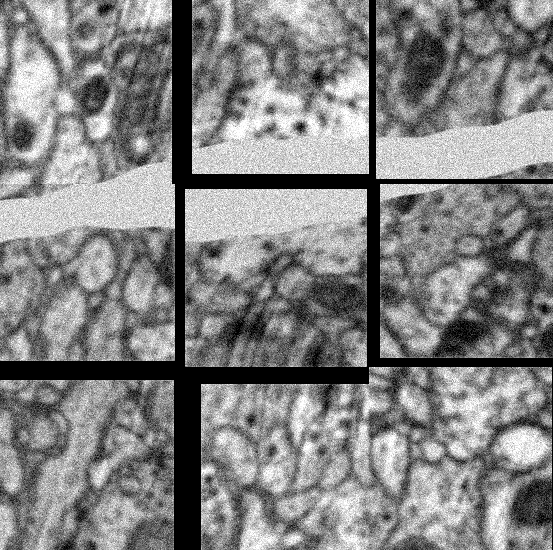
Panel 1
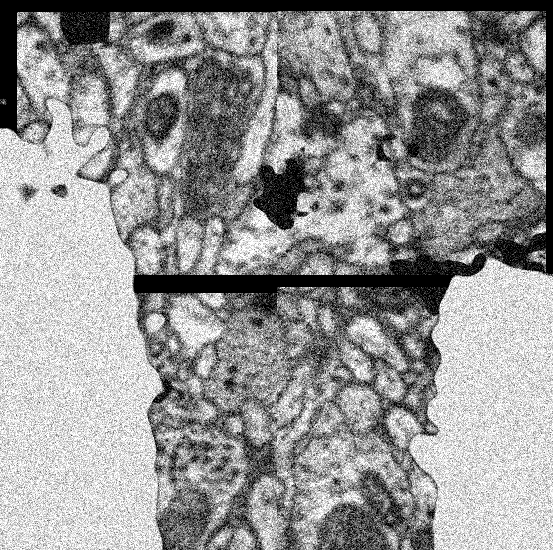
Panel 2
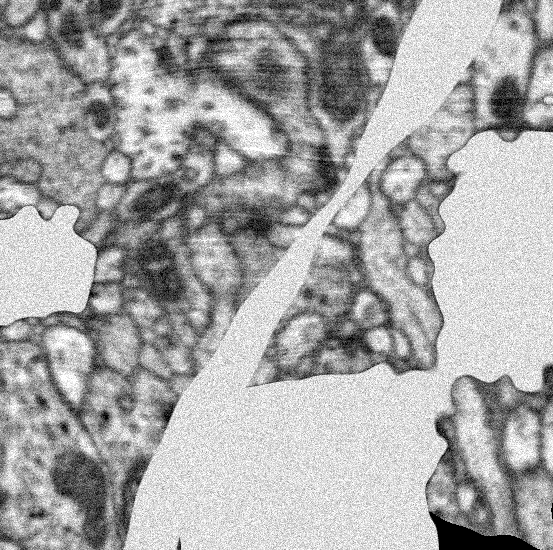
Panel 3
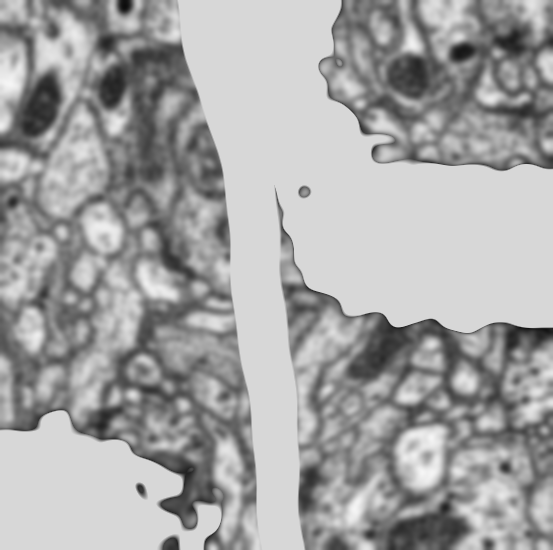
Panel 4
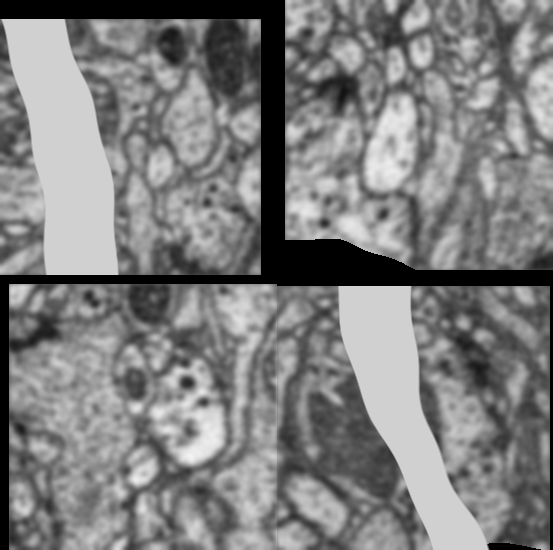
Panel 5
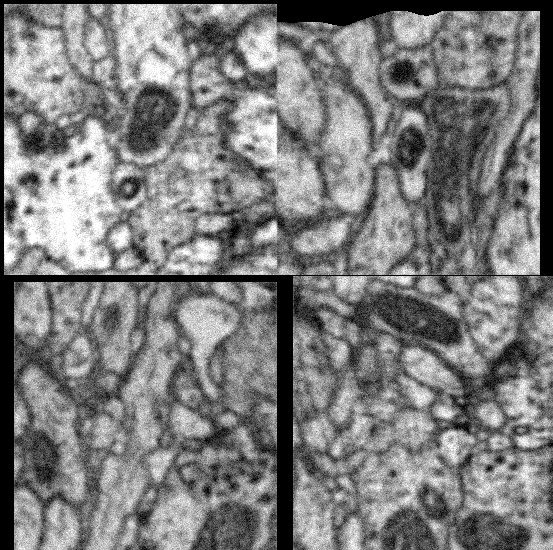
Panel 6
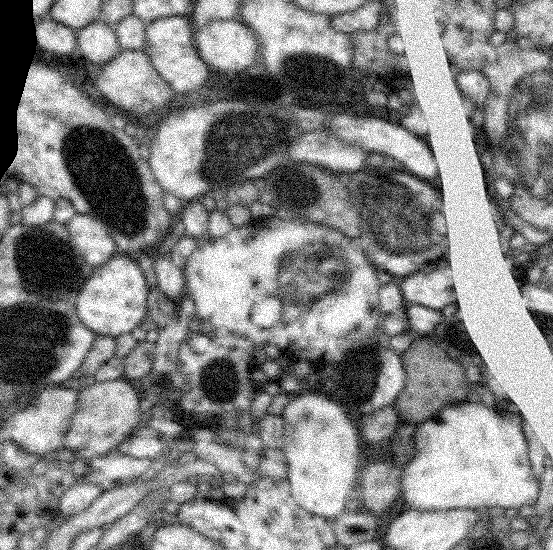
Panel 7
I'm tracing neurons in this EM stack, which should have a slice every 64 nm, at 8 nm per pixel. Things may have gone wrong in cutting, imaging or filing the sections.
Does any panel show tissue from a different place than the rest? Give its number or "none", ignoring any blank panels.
7

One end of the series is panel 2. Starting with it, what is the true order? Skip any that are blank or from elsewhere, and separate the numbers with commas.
2, 6, 1, 3, 4, 5

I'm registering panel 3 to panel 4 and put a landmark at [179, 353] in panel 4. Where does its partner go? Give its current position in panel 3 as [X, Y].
[332, 287]

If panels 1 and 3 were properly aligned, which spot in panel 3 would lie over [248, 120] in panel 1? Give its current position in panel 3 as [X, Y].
[234, 96]

